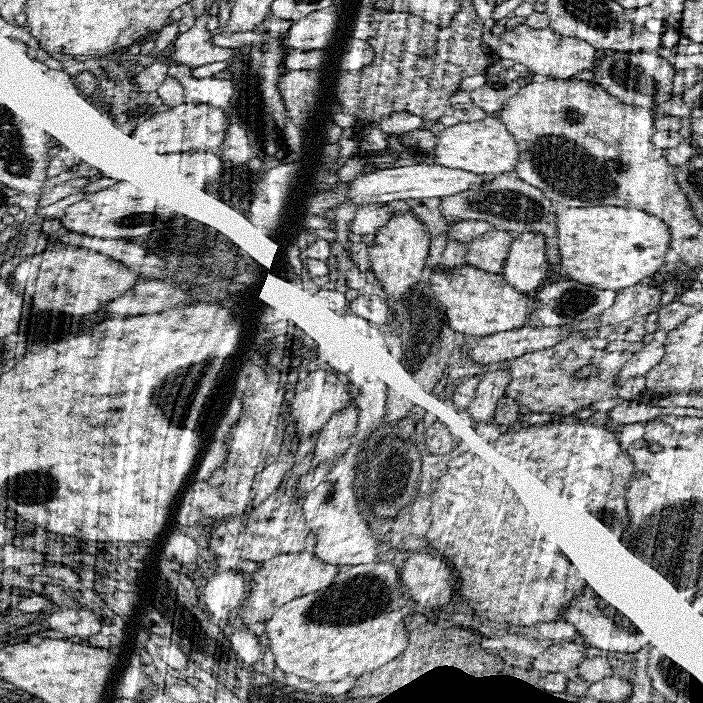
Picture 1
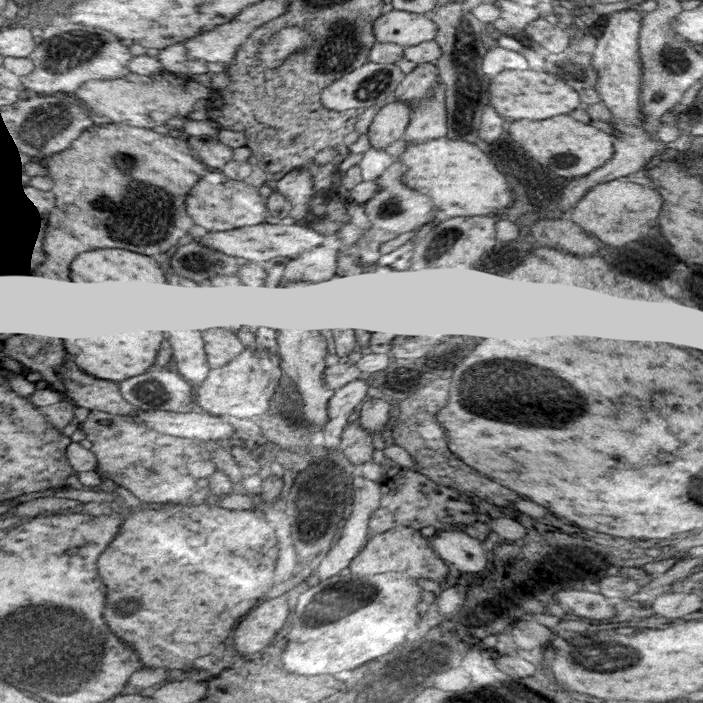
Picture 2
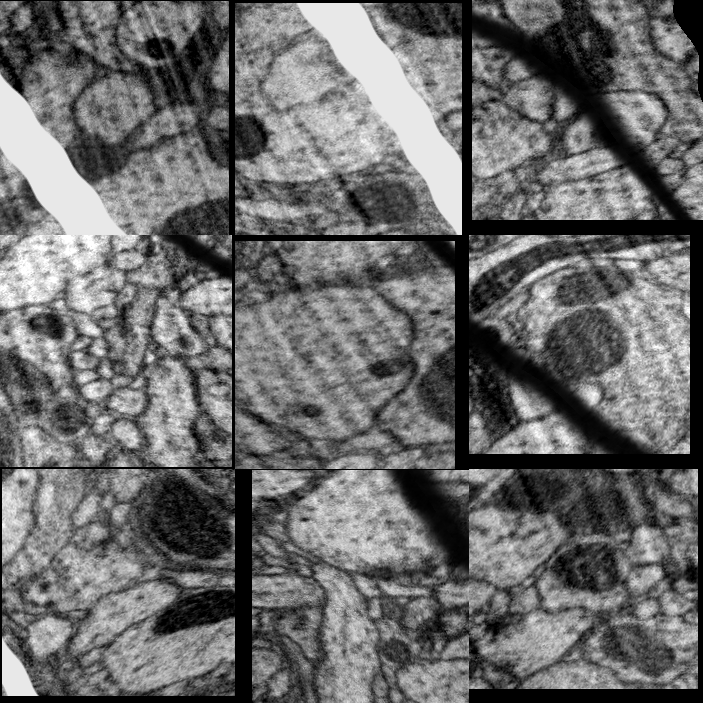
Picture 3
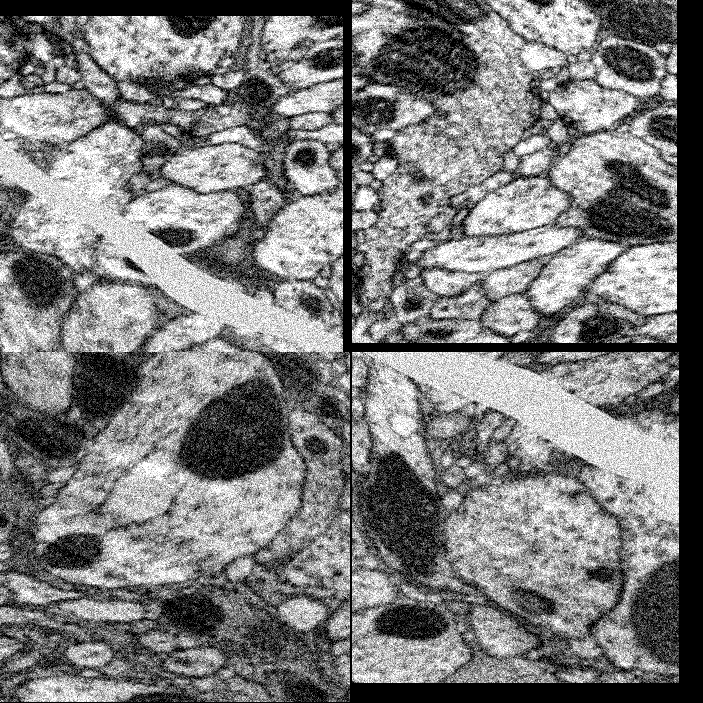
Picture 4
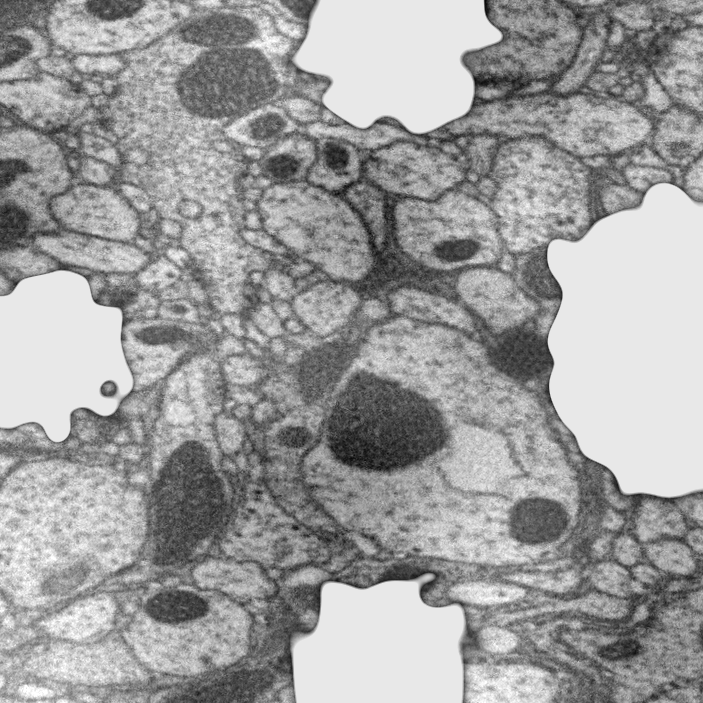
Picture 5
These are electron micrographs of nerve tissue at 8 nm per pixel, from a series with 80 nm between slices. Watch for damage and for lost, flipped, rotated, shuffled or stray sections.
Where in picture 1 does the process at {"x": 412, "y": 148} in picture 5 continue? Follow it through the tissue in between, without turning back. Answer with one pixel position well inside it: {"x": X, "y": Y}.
{"x": 185, "y": 127}

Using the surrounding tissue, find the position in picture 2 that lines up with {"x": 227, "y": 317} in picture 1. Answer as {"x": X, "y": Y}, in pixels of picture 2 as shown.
{"x": 521, "y": 274}

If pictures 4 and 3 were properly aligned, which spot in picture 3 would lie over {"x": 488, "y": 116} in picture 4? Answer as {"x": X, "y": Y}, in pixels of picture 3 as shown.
{"x": 654, "y": 382}

